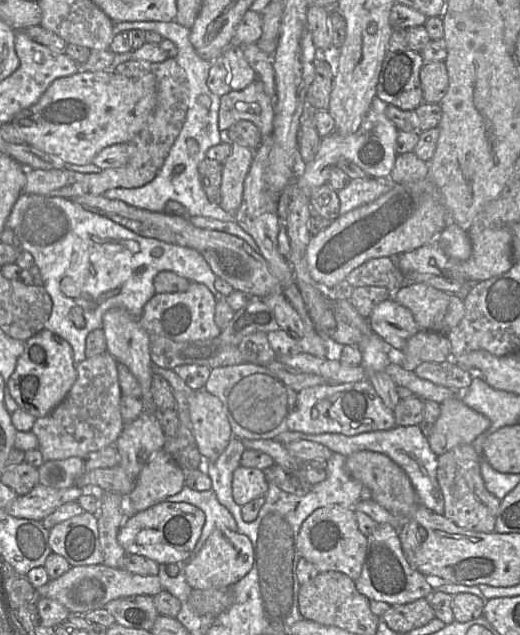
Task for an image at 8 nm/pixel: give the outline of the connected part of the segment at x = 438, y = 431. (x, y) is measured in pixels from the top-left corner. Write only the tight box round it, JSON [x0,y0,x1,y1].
[426,395,490,456]

